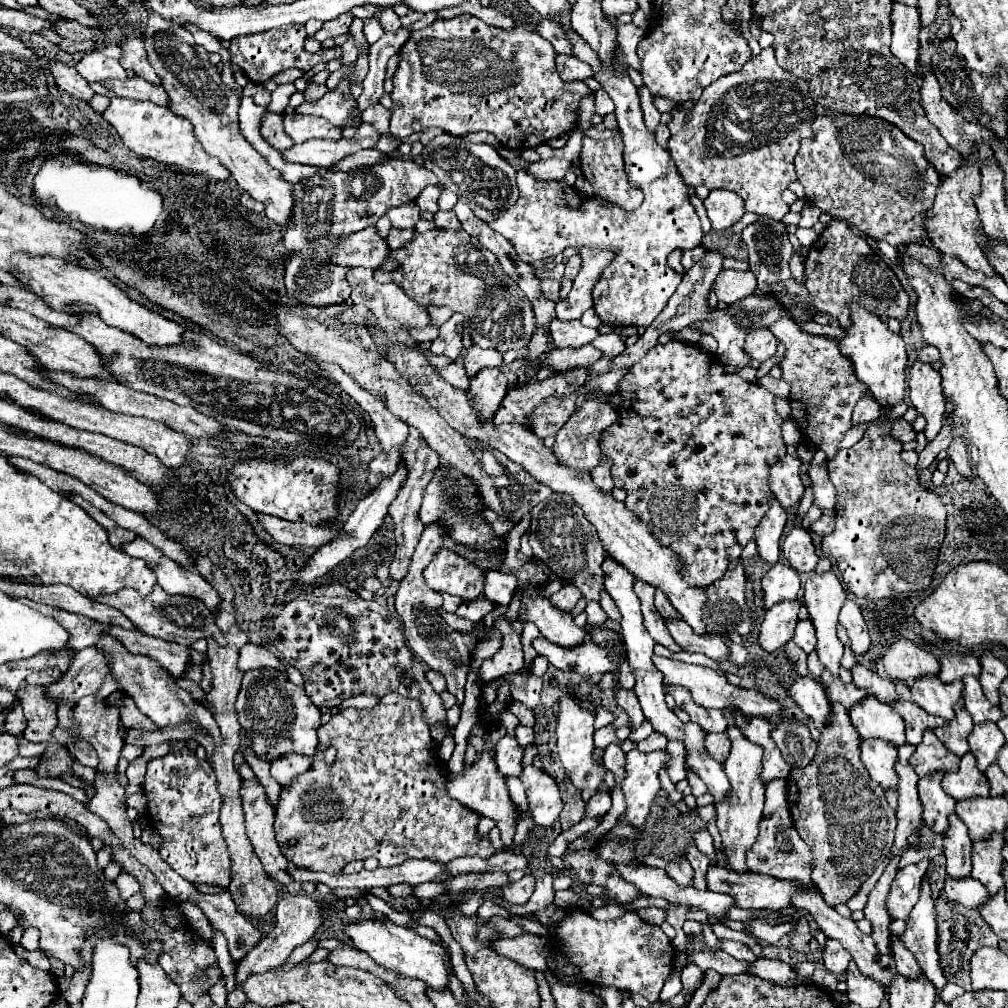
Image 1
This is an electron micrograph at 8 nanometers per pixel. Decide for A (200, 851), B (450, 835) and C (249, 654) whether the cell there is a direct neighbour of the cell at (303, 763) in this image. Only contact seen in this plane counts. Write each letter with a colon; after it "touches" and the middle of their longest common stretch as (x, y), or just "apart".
A: apart
B: touches (300, 774)
C: apart

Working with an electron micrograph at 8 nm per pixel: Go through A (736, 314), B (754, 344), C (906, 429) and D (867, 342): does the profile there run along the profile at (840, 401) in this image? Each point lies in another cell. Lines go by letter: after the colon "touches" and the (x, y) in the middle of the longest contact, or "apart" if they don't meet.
A: touches (776, 320)
B: touches (773, 334)
C: apart
D: touches (852, 366)

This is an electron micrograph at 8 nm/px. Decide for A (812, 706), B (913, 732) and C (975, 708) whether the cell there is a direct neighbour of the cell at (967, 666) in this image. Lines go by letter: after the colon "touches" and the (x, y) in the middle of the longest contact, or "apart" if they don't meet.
A: apart
B: apart
C: touches (969, 674)

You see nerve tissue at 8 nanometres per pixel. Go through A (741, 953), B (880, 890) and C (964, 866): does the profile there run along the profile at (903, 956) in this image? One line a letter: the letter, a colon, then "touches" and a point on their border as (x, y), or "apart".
A: apart
B: touches (889, 943)
C: apart

